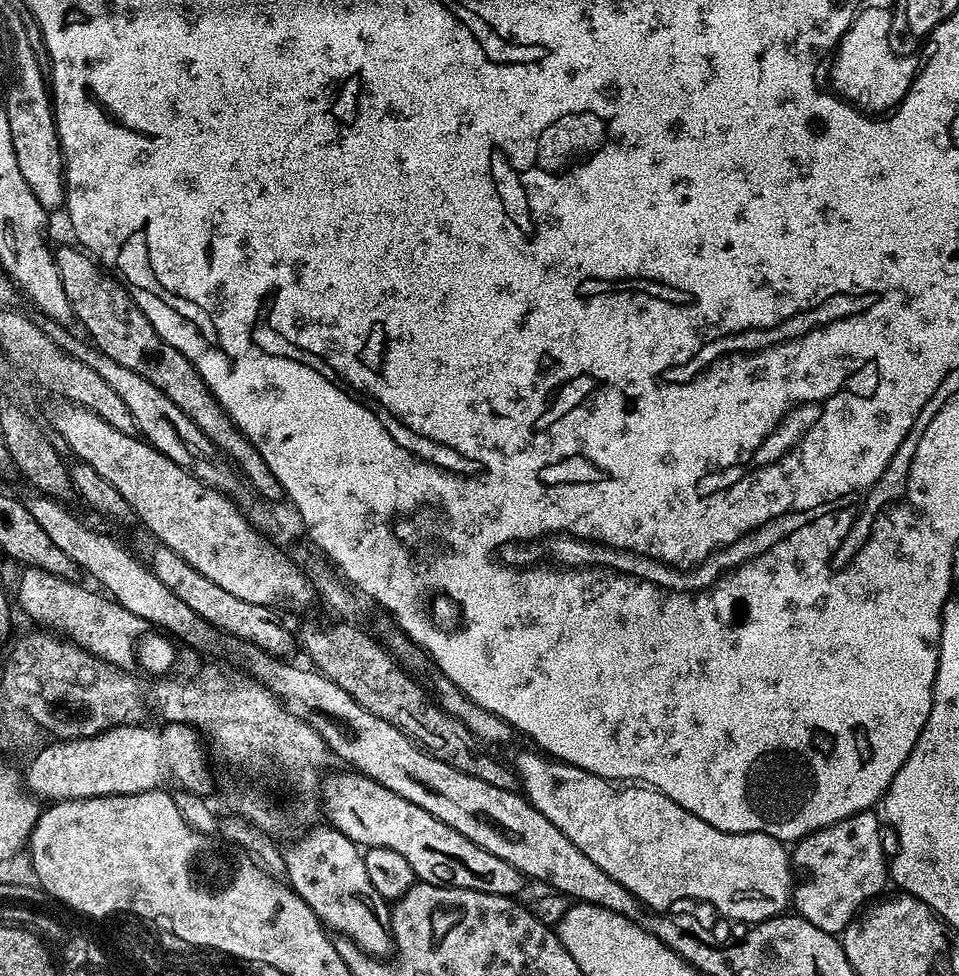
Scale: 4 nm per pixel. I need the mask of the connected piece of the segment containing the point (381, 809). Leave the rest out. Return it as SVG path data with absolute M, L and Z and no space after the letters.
M363 774L351 775L333 775L323 781L322 808L325 813L328 811L327 823L361 849L385 848L394 850L394 854L402 854L402 858L410 862L413 877L425 884L519 897L526 877L510 866L510 862L502 862L502 858L490 854L490 850L482 850L482 846L426 814L426 810L414 806L414 802L406 802L406 798L386 790L386 786L377 780Z

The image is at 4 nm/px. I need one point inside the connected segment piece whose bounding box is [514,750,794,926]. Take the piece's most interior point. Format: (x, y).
(660, 853)

